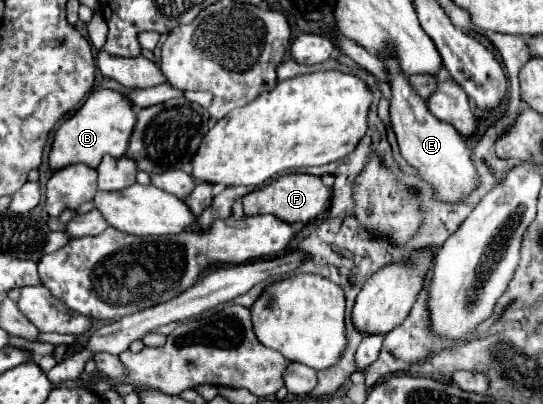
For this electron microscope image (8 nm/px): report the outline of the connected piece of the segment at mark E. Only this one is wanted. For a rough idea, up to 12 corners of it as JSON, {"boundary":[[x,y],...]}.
{"boundary":[[396,59],[390,119],[400,155],[458,203],[480,187],[464,137],[438,121]]}

